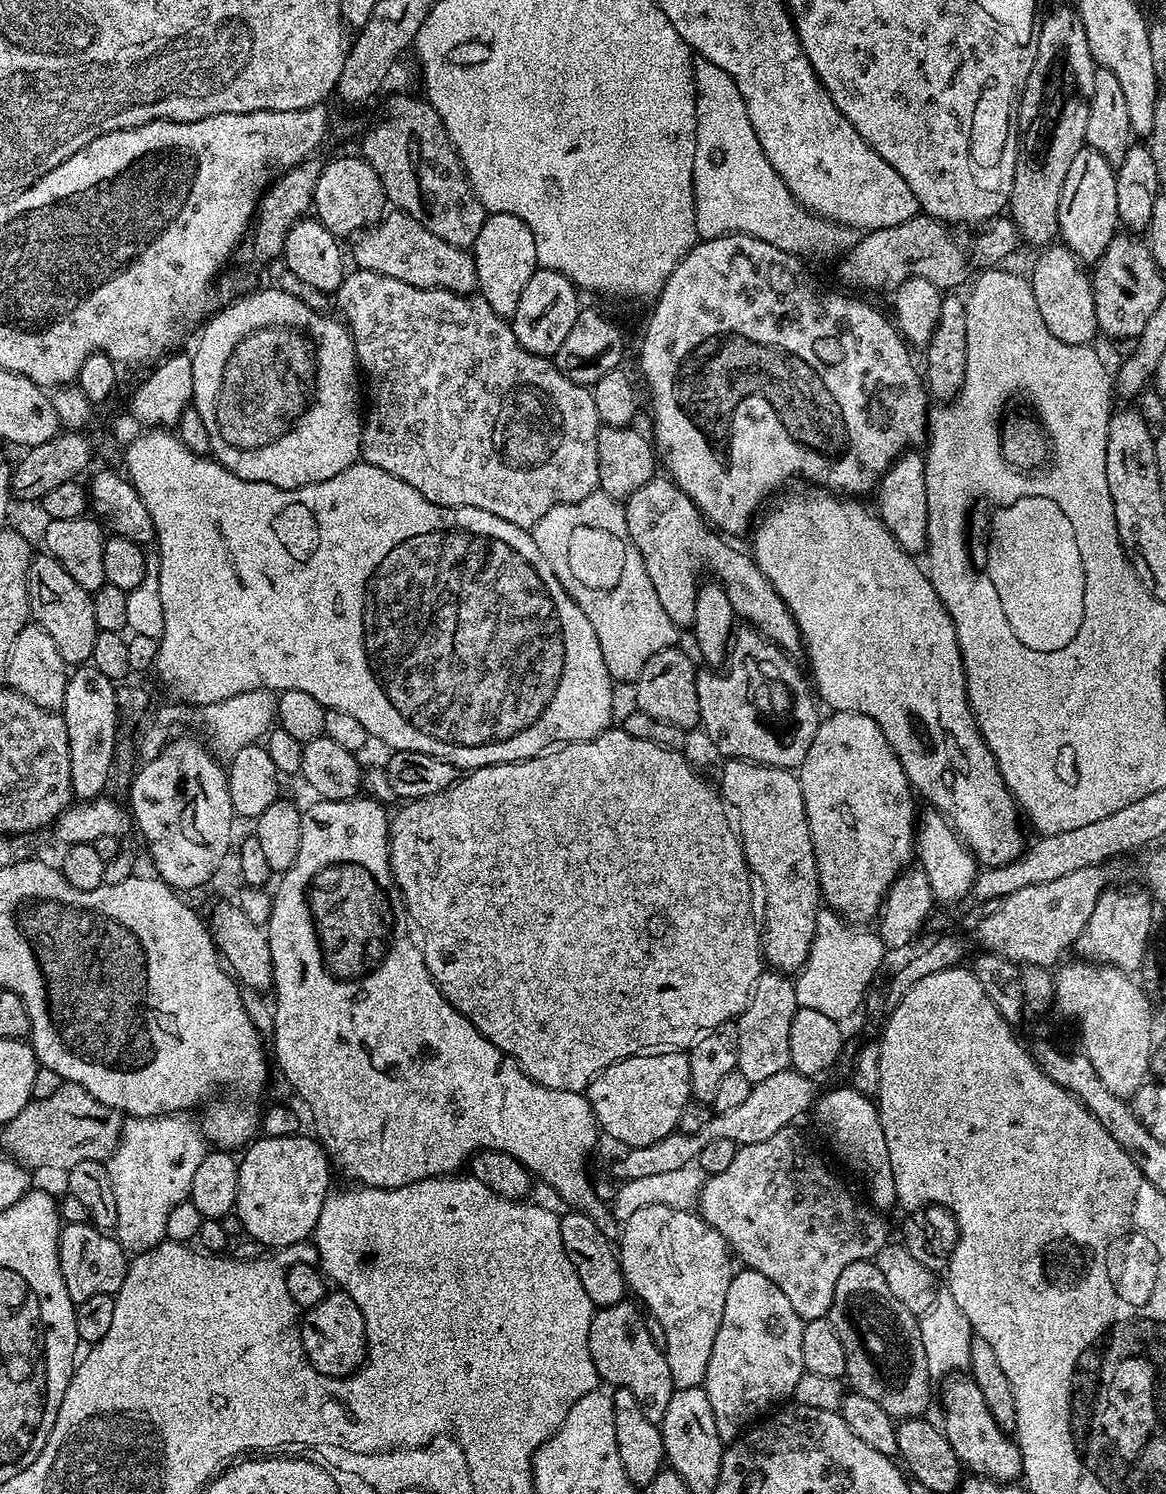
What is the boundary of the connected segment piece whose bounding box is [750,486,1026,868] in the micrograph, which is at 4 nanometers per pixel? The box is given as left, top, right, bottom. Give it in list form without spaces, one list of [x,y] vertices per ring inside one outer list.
[[[819,486],[804,487],[808,488],[789,487],[787,490],[781,491],[771,501],[771,504],[773,503],[772,509],[768,513],[765,511],[759,517],[758,523],[751,533],[753,536],[750,555],[762,570],[764,577],[774,586],[774,590],[780,595],[782,602],[786,602],[790,614],[798,626],[803,651],[808,651],[808,664],[812,667],[813,681],[811,680],[811,683],[814,685],[815,695],[823,703],[825,700],[830,706],[829,709],[837,712],[866,714],[866,718],[874,718],[874,722],[878,722],[878,730],[882,730],[882,734],[886,734],[886,742],[890,742],[894,754],[898,754],[898,762],[902,762],[902,770],[906,770],[906,778],[912,783],[913,789],[921,797],[924,795],[932,803],[929,805],[935,811],[944,813],[948,825],[955,830],[956,835],[963,840],[965,848],[976,857],[981,865],[994,868],[1011,860],[1017,860],[1026,847],[1024,832],[1020,829],[1022,813],[1017,808],[1016,799],[1010,794],[1010,790],[998,770],[994,754],[990,754],[990,750],[978,730],[972,707],[968,705],[968,683],[964,677],[964,663],[960,657],[954,622],[950,618],[946,606],[942,606],[934,586],[929,582],[927,571],[921,565],[920,568],[916,565],[917,557],[913,553],[902,550],[902,546],[898,546],[894,534],[890,534],[890,530],[886,530],[879,515],[869,505],[868,509],[866,505],[859,504],[861,502],[859,499],[841,498]]]

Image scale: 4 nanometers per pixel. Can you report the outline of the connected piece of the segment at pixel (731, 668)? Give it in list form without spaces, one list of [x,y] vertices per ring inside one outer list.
[[[744,626],[741,632],[739,629],[735,633],[731,641],[726,667],[723,670],[697,671],[699,727],[704,728],[706,734],[710,734],[710,739],[714,741],[714,746],[718,746],[721,757],[752,760],[755,764],[775,768],[799,769],[810,750],[810,742],[814,742],[814,734],[822,716],[821,713],[816,713],[817,697],[810,691],[806,680],[804,685],[795,662],[788,656],[791,655],[785,649],[767,640],[755,627]]]

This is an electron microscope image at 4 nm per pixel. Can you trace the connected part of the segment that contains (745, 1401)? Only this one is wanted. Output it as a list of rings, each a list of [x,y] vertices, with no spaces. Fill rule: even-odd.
[[[740,1270],[733,1275],[730,1290],[726,1290],[722,1326],[718,1326],[718,1335],[714,1337],[702,1385],[706,1398],[710,1398],[710,1410],[714,1410],[720,1440],[735,1440],[753,1421],[763,1417],[771,1404],[779,1405],[791,1397],[798,1378],[805,1372],[802,1362],[804,1325],[805,1321],[794,1314],[794,1306],[790,1306],[786,1294],[782,1294],[766,1274]]]

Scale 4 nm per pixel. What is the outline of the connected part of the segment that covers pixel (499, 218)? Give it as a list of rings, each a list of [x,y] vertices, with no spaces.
[[[491,213],[485,217],[470,251],[475,258],[478,294],[489,303],[492,312],[510,318],[517,309],[523,287],[539,267],[533,231],[517,215]]]

